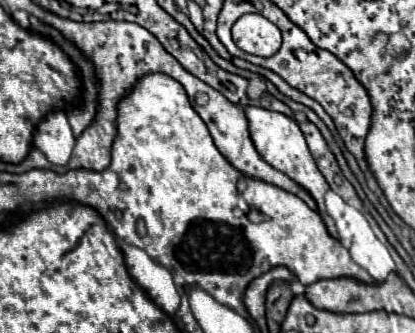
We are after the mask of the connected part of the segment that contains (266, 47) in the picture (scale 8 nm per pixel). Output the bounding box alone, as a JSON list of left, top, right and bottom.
[232,16,278,56]

